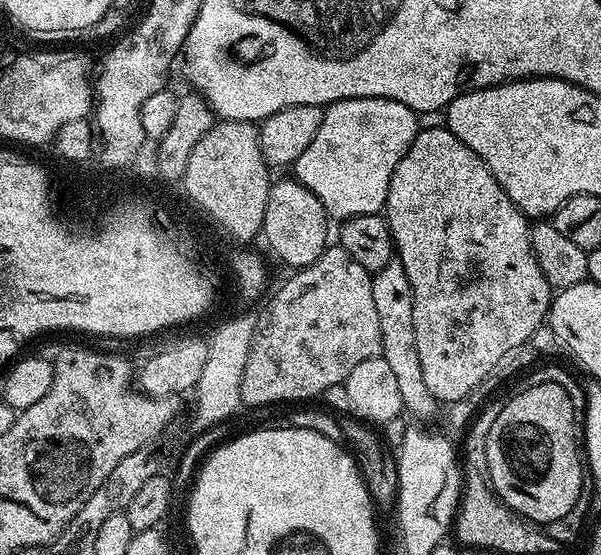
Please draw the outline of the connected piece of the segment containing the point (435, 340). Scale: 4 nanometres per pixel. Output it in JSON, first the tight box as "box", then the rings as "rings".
{"box":[385,127,553,403],"rings":[[[445,127],[420,129],[409,151],[405,151],[401,163],[397,163],[393,179],[389,179],[385,220],[391,232],[394,256],[405,267],[405,275],[413,291],[413,331],[417,335],[417,359],[421,359],[421,375],[425,375],[429,391],[433,391],[440,403],[461,400],[481,384],[494,365],[500,362],[501,355],[508,354],[513,347],[521,347],[544,324],[548,316],[553,290],[533,255],[531,225],[525,214],[511,202],[509,195],[505,195],[501,183],[497,183],[493,171],[489,171],[481,155],[477,155],[477,151],[469,151],[469,147],[465,147],[465,143],[461,143],[461,139],[457,139],[457,135],[453,135]]]}

